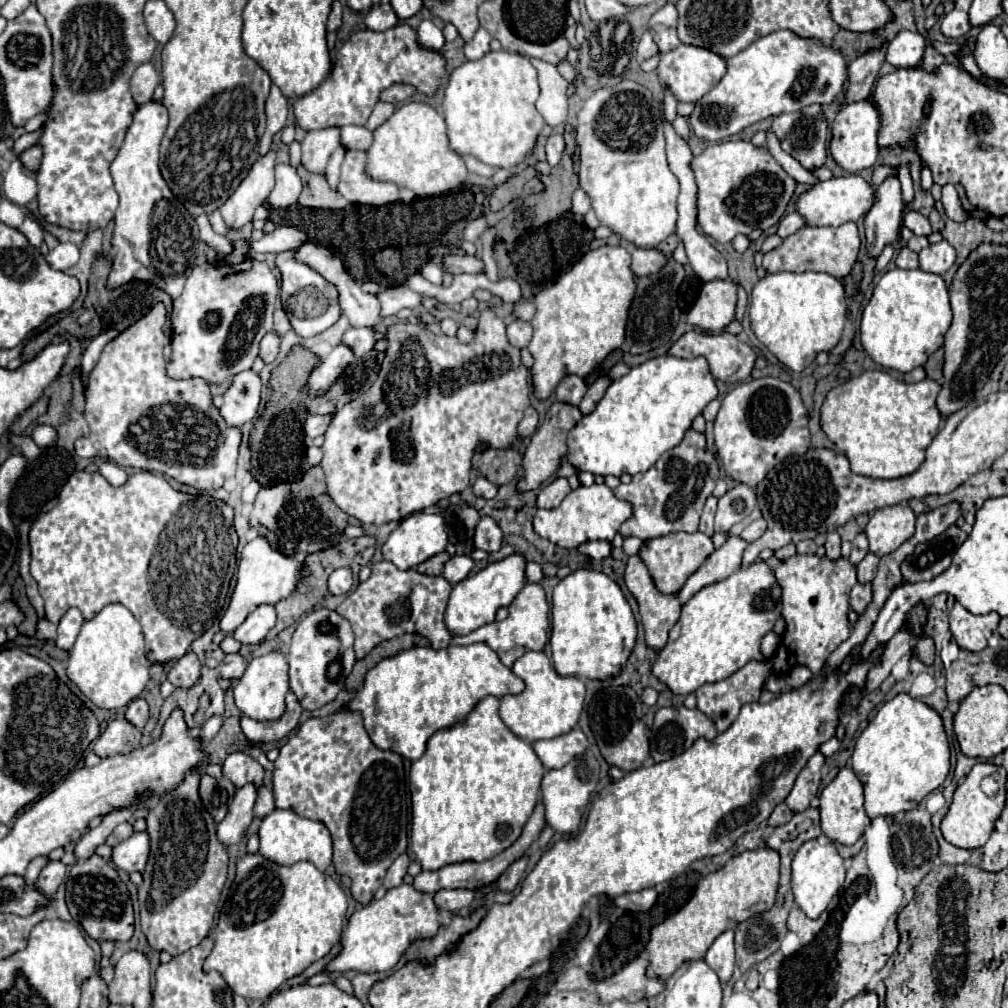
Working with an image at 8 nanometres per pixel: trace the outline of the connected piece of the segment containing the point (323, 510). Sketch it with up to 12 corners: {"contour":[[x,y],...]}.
{"contour":[[322,468],[262,488],[250,524],[284,556],[332,548],[348,516]]}

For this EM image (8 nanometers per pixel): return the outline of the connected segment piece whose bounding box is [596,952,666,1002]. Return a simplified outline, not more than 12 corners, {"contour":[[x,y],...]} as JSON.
{"contour":[[640,954],[596,990],[602,1002],[658,996],[666,984],[646,974]]}

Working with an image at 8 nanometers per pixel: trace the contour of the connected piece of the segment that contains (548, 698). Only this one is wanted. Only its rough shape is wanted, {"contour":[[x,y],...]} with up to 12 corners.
{"contour":[[544,652],[512,672],[526,682],[500,716],[534,744],[578,726],[580,678],[558,676]]}

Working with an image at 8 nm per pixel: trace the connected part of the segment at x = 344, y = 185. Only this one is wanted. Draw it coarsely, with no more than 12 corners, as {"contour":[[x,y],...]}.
{"contour":[[346,152],[338,192],[352,204],[398,202],[398,186],[364,172],[366,152]]}

